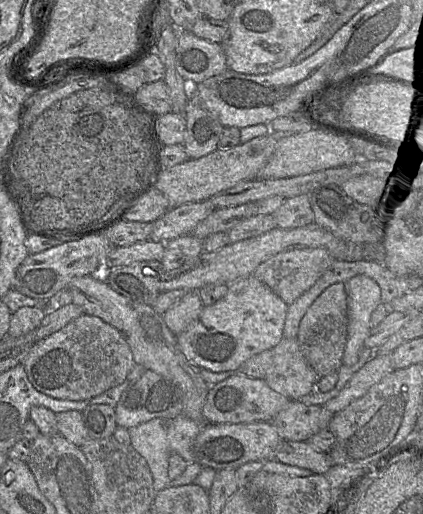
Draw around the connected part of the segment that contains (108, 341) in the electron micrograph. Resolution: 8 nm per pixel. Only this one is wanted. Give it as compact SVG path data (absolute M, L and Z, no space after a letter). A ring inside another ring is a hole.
M86 313L35 343L21 363L38 391L68 400L84 400L105 392L125 381L135 365L123 335L101 318Z

